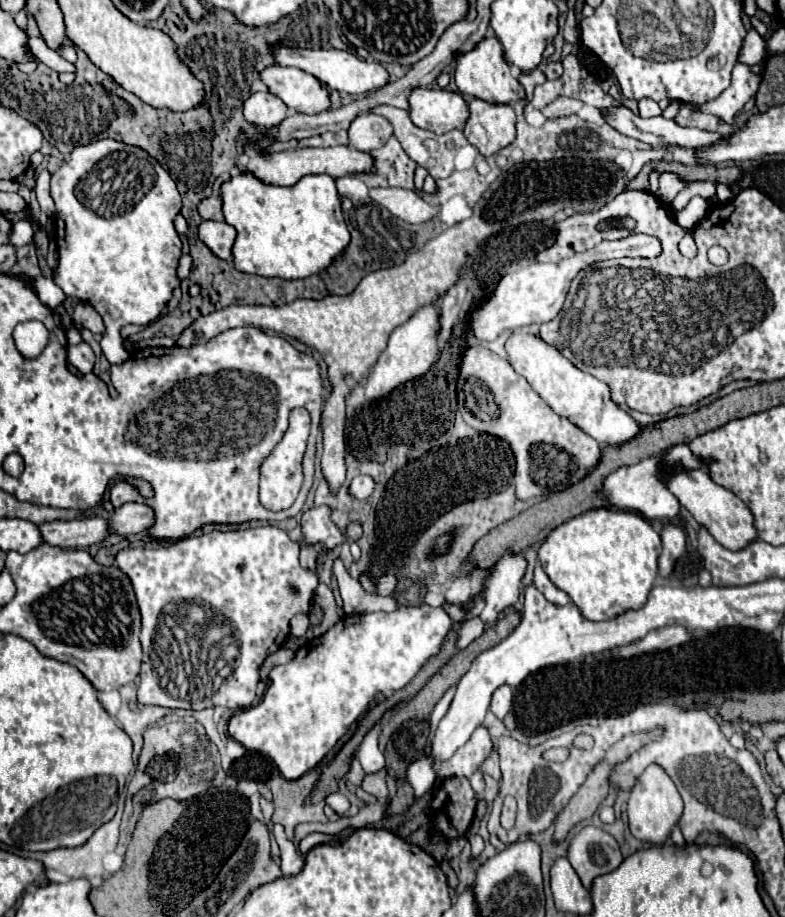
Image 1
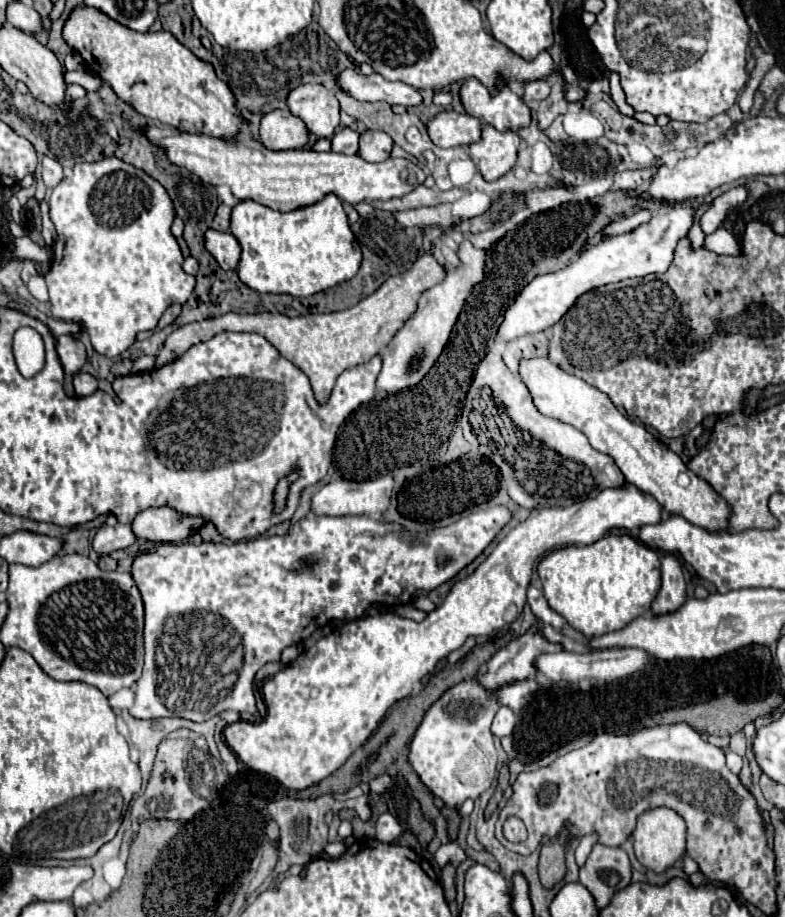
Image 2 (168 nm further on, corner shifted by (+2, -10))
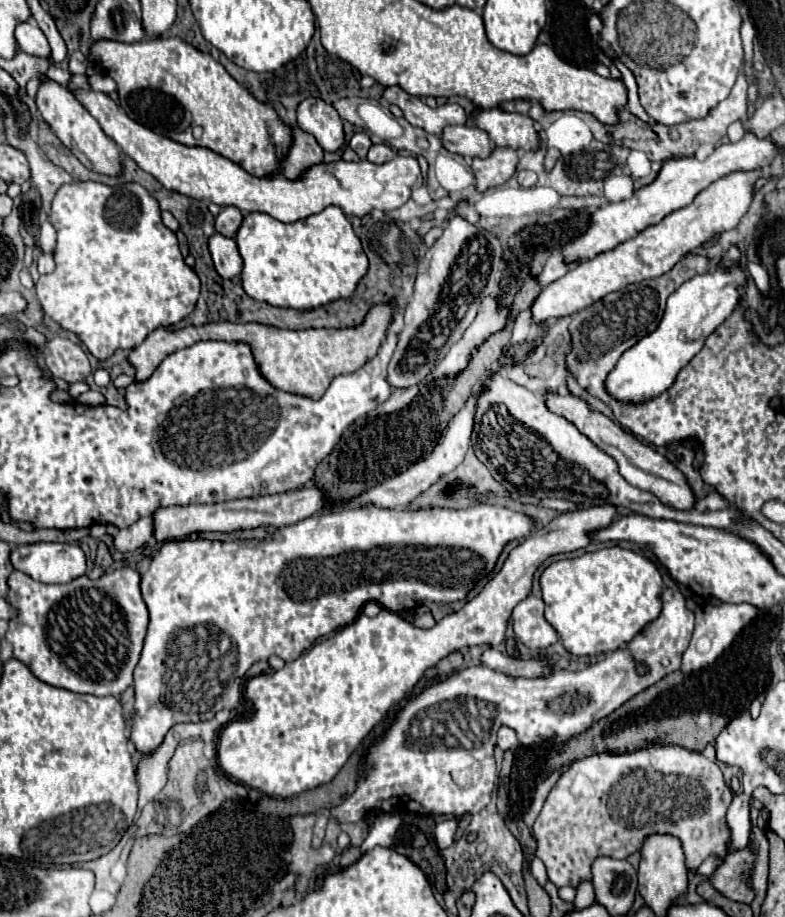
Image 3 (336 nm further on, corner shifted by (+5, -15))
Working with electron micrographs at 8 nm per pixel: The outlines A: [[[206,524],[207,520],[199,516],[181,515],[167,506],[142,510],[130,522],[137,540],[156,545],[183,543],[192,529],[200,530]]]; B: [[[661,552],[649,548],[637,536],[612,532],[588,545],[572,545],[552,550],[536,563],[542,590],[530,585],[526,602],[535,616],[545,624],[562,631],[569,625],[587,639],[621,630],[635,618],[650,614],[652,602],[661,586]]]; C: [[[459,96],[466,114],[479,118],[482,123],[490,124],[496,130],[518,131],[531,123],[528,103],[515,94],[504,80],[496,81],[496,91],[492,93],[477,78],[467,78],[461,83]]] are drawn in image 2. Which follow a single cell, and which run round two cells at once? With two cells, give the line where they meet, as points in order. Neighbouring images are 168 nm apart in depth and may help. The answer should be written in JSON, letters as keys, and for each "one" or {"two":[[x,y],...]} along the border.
{"A":"one","B":{"two":[[542,589],[545,600],[567,624]]},"C":"one"}

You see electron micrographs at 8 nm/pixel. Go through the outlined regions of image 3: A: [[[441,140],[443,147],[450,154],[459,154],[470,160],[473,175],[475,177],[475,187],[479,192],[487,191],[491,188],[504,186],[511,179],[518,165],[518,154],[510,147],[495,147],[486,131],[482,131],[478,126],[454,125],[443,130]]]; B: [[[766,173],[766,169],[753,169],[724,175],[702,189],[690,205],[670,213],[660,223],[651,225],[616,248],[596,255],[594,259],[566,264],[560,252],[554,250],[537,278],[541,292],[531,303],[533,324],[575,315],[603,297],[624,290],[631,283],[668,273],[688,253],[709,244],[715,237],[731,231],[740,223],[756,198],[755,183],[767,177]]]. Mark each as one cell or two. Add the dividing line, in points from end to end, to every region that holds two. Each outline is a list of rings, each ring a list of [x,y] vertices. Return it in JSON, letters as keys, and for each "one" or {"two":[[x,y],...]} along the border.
{"A":{"two":[[495,147],[488,155],[484,157],[476,156],[470,160]]},"B":{"two":[[578,264],[575,264],[559,278],[541,288]]}}

